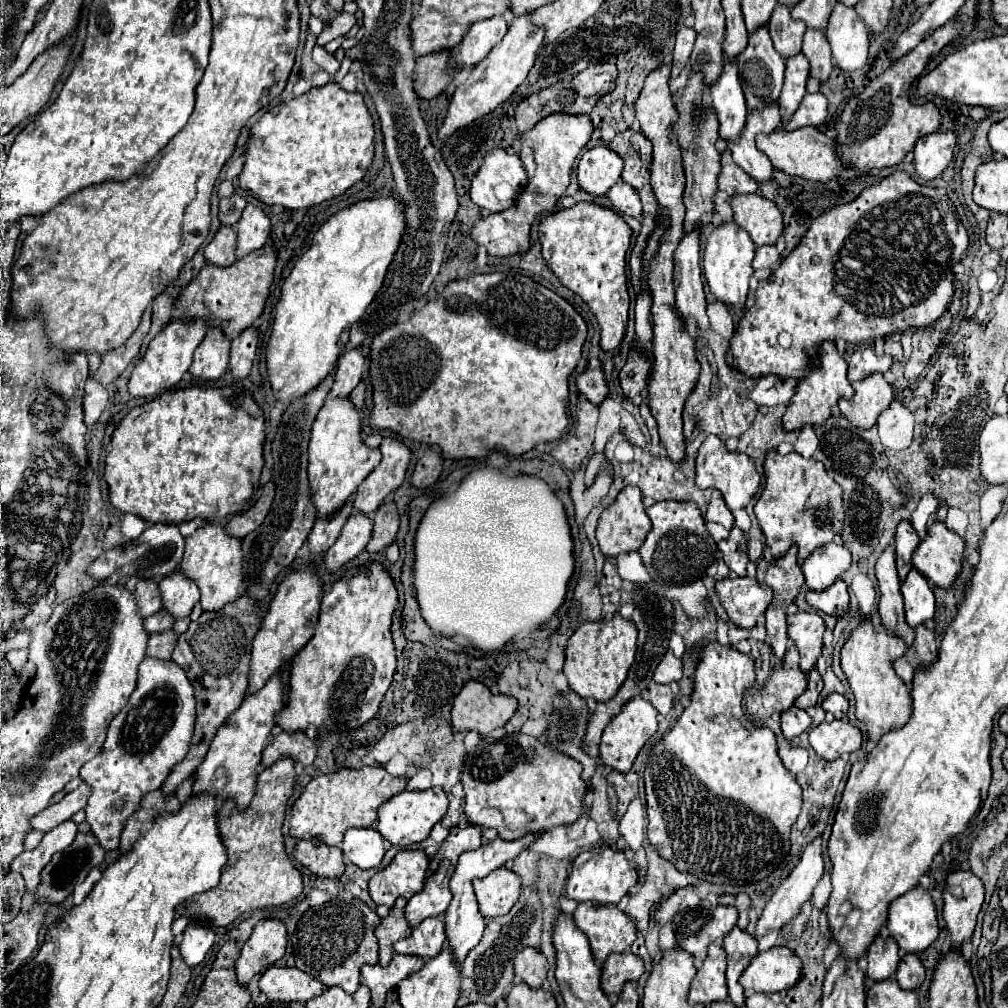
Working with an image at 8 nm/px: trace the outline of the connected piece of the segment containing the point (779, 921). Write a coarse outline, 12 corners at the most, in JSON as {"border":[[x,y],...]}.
{"border":[[822,838],[808,844],[772,894],[756,938],[780,930],[822,878]]}

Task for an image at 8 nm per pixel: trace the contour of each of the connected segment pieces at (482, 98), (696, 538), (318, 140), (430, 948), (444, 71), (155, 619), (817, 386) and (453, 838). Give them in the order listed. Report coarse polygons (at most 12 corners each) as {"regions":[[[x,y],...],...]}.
{"regions":[[[520,16],[452,94],[442,142],[508,100],[544,30]],[[656,502],[638,554],[666,586],[706,576],[718,546],[700,508]],[[330,82],[252,128],[238,184],[310,208],[374,158],[362,94]],[[422,920],[398,954],[434,958],[444,948],[444,922]],[[448,50],[420,56],[412,74],[414,92],[436,98],[458,70]],[[160,612],[144,620],[144,630],[148,634],[166,632],[174,624],[168,616]],[[820,344],[820,364],[796,384],[784,430],[822,424],[852,398],[846,356]],[[454,826],[438,856],[456,864],[460,852],[480,848],[482,828]]]}

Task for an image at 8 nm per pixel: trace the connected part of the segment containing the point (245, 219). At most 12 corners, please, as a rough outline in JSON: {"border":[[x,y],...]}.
{"border":[[248,204],[236,224],[236,258],[268,242],[270,220]]}

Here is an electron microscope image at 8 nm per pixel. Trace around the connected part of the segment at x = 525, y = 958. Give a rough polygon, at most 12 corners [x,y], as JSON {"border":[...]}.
{"border":[[522,948],[514,972],[530,988],[546,980],[548,962],[536,948]]}

